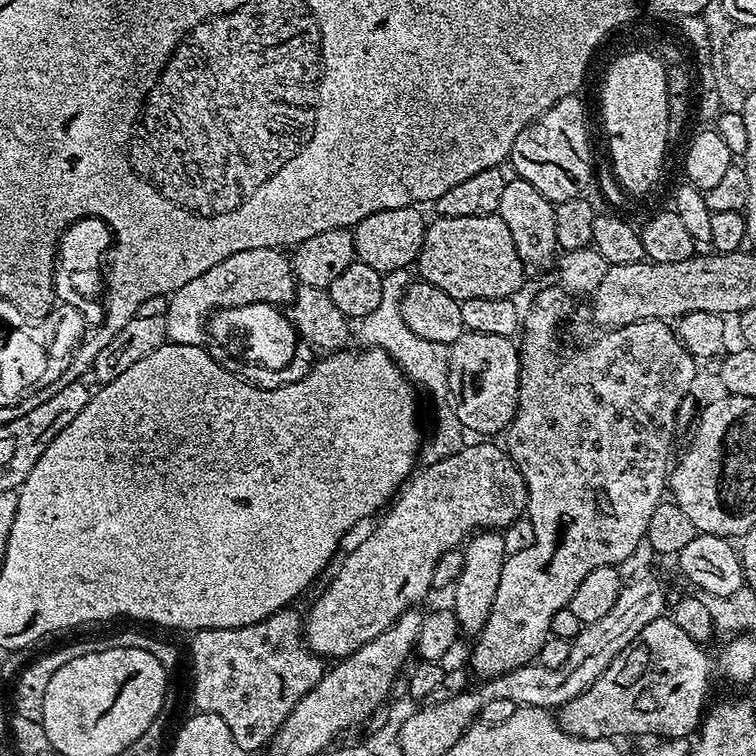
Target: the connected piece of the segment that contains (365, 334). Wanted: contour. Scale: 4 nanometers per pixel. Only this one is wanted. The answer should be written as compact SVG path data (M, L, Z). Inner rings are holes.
M399 268L381 275L381 300L379 300L377 307L373 309L373 313L361 317L359 321L360 334L363 338L361 341L365 345L380 348L390 354L392 361L399 366L413 385L430 392L436 408L434 412L435 428L432 432L432 442L428 443L427 441L423 445L420 456L423 461L432 463L445 460L446 457L456 454L458 450L464 448L466 430L458 420L458 416L454 414L454 408L448 395L449 362L447 345L433 342L430 339L419 338L406 326L405 319L401 316L401 298L403 291L411 283L410 273L411 271L408 268Z

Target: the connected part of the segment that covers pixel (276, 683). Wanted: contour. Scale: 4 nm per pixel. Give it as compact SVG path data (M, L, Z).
M289 606L270 614L262 622L237 628L201 628L192 636L192 700L195 711L218 714L230 730L241 753L267 749L274 734L286 722L290 710L324 677L326 664L308 651L302 635L302 616Z

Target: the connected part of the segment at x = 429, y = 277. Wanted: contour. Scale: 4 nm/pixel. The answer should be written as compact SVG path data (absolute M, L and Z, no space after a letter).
M499 214L474 218L446 218L436 216L425 227L424 241L418 261L419 279L438 286L450 298L515 297L516 291L526 283L522 258L514 250L514 238Z

